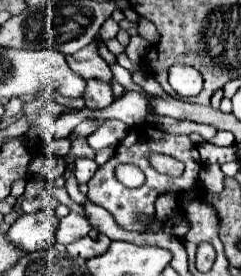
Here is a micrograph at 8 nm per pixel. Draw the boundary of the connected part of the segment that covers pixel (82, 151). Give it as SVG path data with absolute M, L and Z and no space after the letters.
M74 139L72 141L72 149L70 149L70 159L76 161L78 157L90 157L94 159L94 149L88 147L86 139Z

